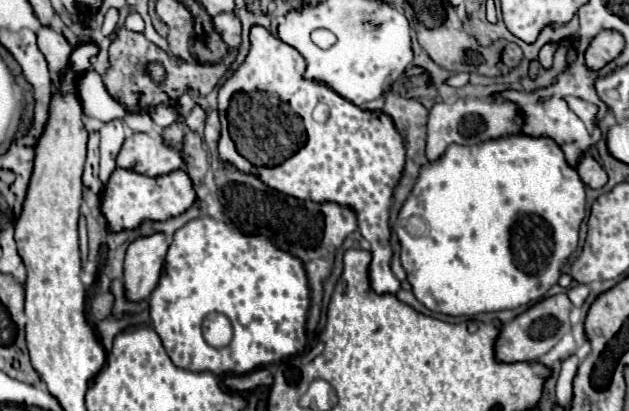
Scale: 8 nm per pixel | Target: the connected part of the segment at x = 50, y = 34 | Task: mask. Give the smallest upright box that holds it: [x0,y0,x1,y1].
[38,27,72,75]

